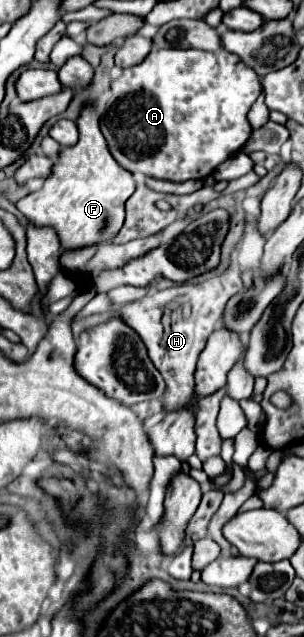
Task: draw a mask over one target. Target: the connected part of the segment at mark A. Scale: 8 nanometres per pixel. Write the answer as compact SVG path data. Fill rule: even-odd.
M153 49L139 65L123 69L123 75L117 81L113 81L111 99L107 101L107 109L105 109L105 115L101 119L101 131L107 139L111 155L117 159L119 165L123 165L131 173L143 173L143 175L151 175L151 177L157 177L157 179L177 181L177 183L189 181L189 179L205 179L207 175L211 175L211 171L217 169L217 165L221 165L233 153L237 153L247 143L247 139L251 137L253 129L247 121L247 111L251 109L251 105L257 101L259 95L261 95L259 77L251 67L247 67L241 61L239 55L233 55L225 49L219 49L215 53L213 51L201 51L201 49Z

